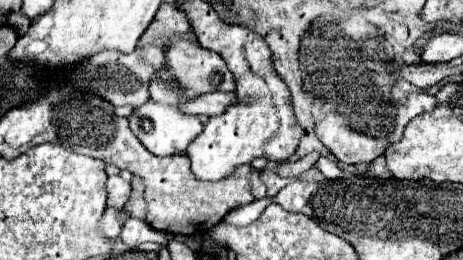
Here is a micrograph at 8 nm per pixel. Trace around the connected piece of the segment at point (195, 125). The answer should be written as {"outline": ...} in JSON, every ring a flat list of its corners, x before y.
{"outline":[[149,100,147,104,139,106,133,116,129,118,133,134,139,138,139,142,155,156,171,156,171,154,183,154,187,146,201,134,203,122,197,116,185,116,175,110,175,106,165,106]]}

